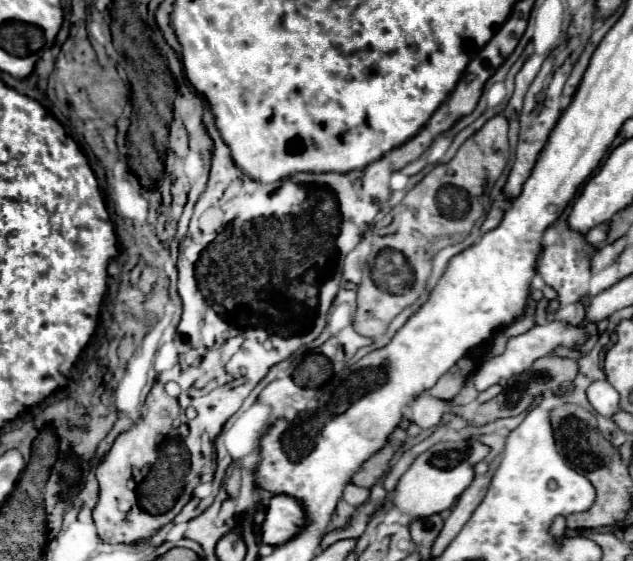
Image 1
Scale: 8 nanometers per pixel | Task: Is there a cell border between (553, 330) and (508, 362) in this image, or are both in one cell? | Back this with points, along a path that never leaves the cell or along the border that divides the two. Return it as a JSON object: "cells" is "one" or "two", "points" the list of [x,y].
{"cells":"one","points":[[533,354]]}

